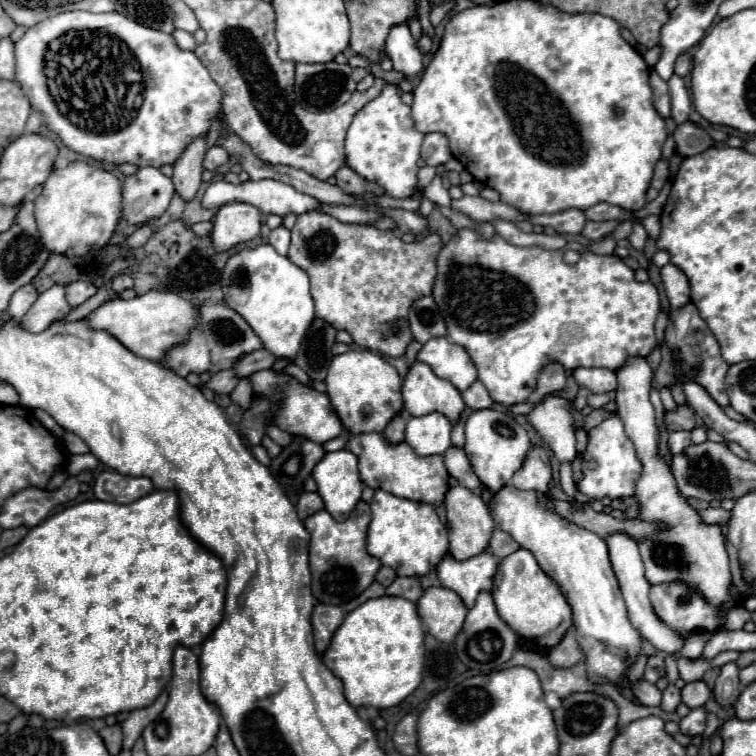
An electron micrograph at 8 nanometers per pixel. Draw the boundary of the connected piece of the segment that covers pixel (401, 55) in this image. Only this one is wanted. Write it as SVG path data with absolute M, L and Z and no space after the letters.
M395 25L395 29L391 29L387 37L387 57L391 57L395 71L403 73L407 79L417 77L423 71L423 55L407 25Z

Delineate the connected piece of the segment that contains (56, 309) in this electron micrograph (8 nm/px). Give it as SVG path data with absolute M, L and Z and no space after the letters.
M53 285L51 289L47 289L37 297L37 301L31 305L31 309L25 313L25 317L19 323L29 333L41 333L51 323L63 319L69 311L71 307L65 301L65 287Z

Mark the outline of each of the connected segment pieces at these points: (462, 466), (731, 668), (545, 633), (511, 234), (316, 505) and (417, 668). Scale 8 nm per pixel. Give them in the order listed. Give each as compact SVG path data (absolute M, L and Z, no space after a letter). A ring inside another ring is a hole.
M449 447L447 453L443 455L443 459L445 459L445 467L447 467L449 475L455 477L461 487L467 487L467 489L473 491L475 495L483 495L485 487L483 487L483 483L479 481L479 477L473 473L473 469L471 469L471 465L469 465L463 449Z
M727 663L721 667L719 677L713 685L713 697L721 707L733 707L739 693L743 691L743 685L739 681L739 669L735 663Z
M519 549L499 561L497 573L493 577L491 595L495 599L499 617L511 629L515 629L515 633L519 633L523 639L533 639L533 641L551 639L551 645L543 645L547 649L557 647L559 645L557 641L561 641L565 637L565 633L569 631L569 627L573 625L571 623L571 607L567 605L559 587L541 571L533 553L527 549ZM555 629L559 629L559 635Z
M493 221L495 231L511 245L517 247L547 247L549 245L549 237L547 235L539 235L539 233L523 233L515 223L509 221Z
M305 491L305 493L299 497L297 515L299 515L301 521L305 521L311 513L317 513L319 509L323 509L323 499L319 497L319 493L309 493L309 491Z
M387 595L365 601L347 613L321 659L343 681L345 697L355 709L399 705L419 687L425 661L423 625L415 603Z

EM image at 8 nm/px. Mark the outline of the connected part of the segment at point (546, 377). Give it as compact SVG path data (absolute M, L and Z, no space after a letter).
M549 363L543 367L543 371L537 377L537 387L529 397L529 403L539 401L539 397L557 393L565 387L565 369L559 363Z

